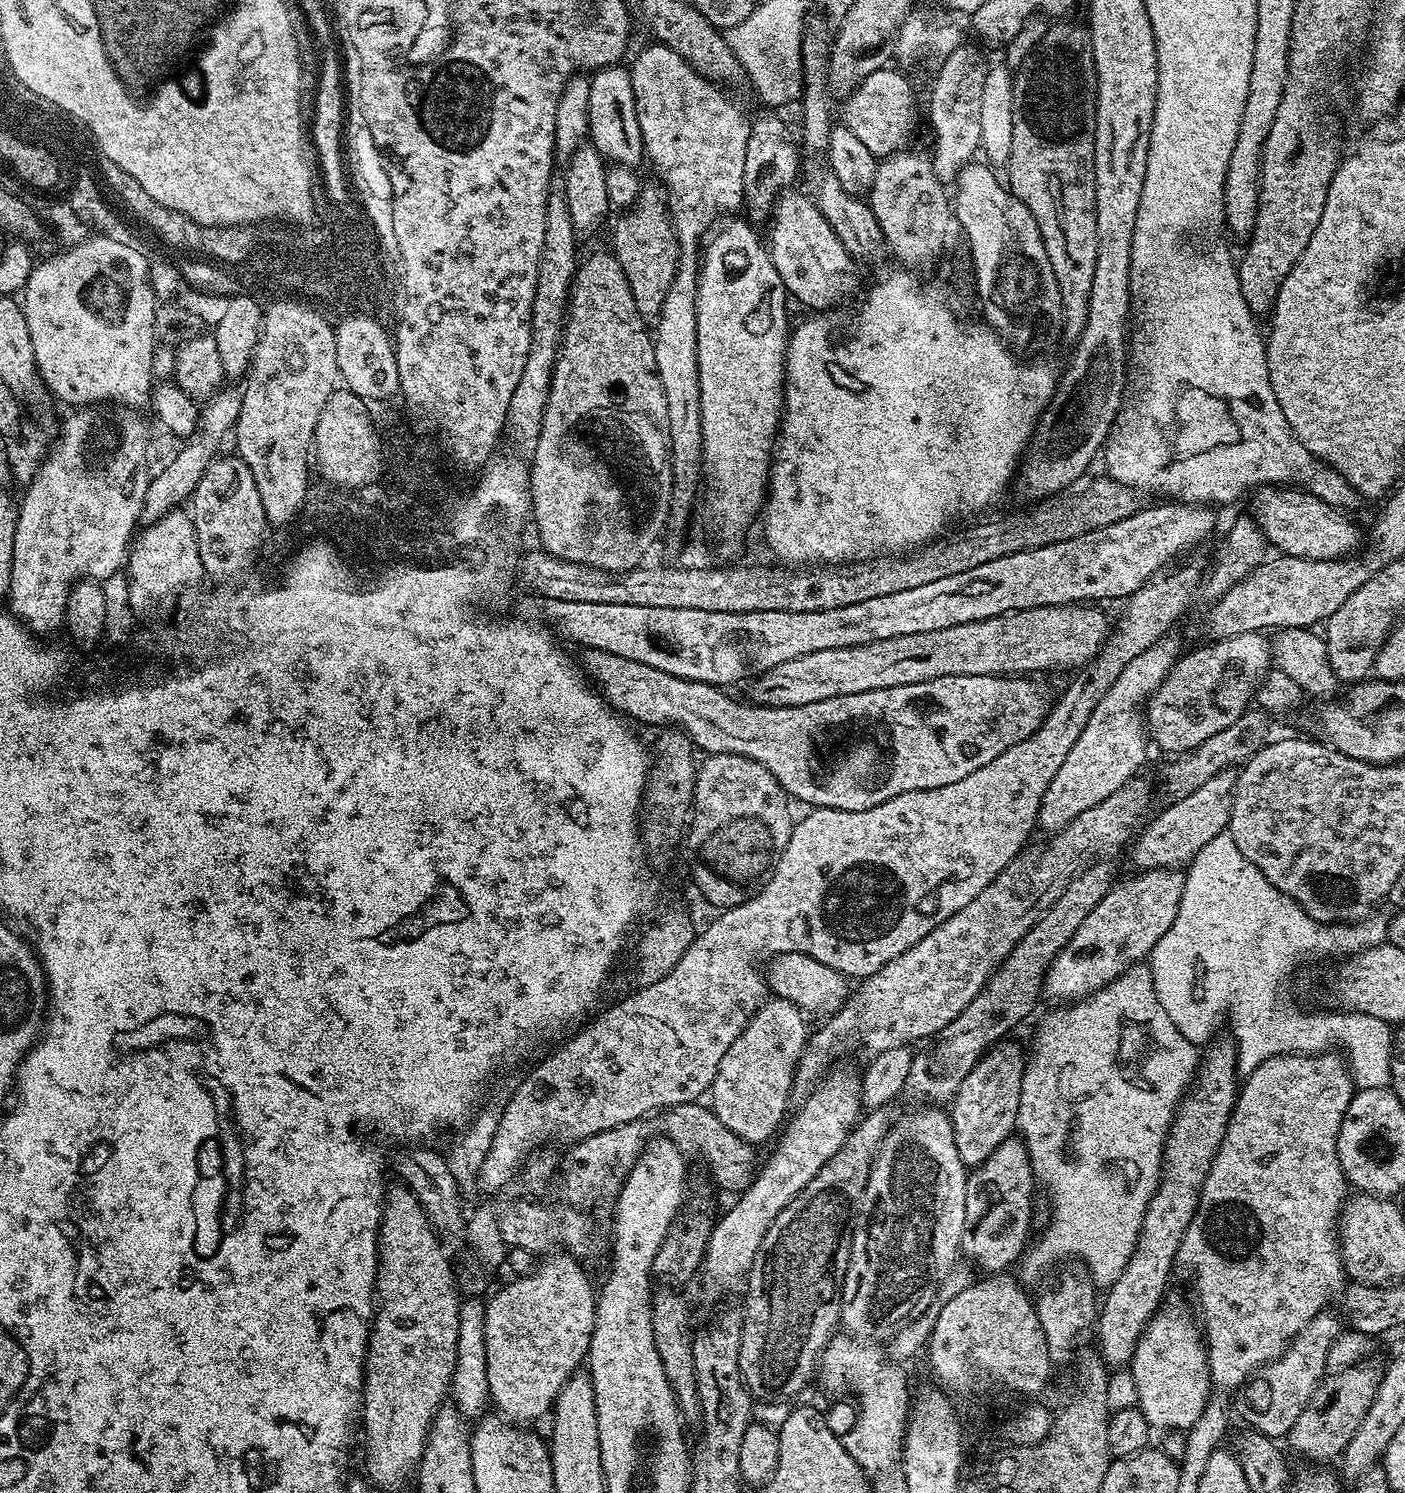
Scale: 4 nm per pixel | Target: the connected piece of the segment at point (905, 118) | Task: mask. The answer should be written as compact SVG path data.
M892 66L879 68L867 76L843 97L842 103L843 127L848 128L874 157L883 158L901 151L907 145L904 143L916 132L916 96L907 78L895 72Z

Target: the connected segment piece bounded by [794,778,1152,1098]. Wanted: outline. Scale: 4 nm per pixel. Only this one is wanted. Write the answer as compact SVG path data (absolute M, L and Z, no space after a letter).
M1140 779L1126 781L1121 788L1114 790L1114 794L1110 794L1110 798L1098 802L1098 806L1082 810L1082 814L1078 814L1074 822L1070 822L1049 839L1052 841L1045 848L1029 847L1021 852L1004 867L998 878L994 878L994 882L990 882L990 886L986 886L986 890L982 890L982 894L978 894L978 898L974 898L974 902L962 906L958 914L946 918L942 926L930 930L930 934L926 934L922 942L910 946L910 950L886 962L882 970L878 970L873 976L863 977L857 983L860 985L857 988L855 985L854 991L845 1000L843 1008L832 1013L821 1023L824 1025L817 1032L815 1029L809 1035L796 1070L795 1095L806 1097L817 1081L835 1065L832 1063L839 1056L846 1055L851 1048L864 1047L865 1057L871 1058L882 1054L884 1050L890 1050L891 1047L911 1045L912 1040L919 1036L935 1037L937 1032L954 1022L954 1018L958 1018L958 1014L962 1014L962 1010L966 1010L966 1006L974 1002L976 995L984 989L989 976L1010 955L1016 943L1039 922L1050 906L1054 906L1054 902L1058 902L1058 898L1062 898L1072 879L1097 858L1103 857L1100 855L1108 847L1116 848L1124 843L1127 845L1137 835L1139 826L1149 815L1148 804L1152 798L1151 786Z

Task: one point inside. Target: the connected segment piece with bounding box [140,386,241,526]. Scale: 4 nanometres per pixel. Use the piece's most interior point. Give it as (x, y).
(172, 488)

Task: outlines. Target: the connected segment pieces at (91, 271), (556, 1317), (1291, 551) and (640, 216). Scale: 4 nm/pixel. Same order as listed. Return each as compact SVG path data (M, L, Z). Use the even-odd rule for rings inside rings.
M101 238L92 240L92 244L84 244L84 248L76 248L76 252L68 252L68 256L49 255L49 260L44 260L35 265L30 278L24 283L22 289L22 307L26 326L30 326L30 342L34 342L34 358L40 377L44 379L44 386L57 401L65 400L68 406L91 406L101 402L115 402L137 410L143 409L149 403L154 387L152 371L150 370L150 358L154 358L154 350L157 346L155 334L155 312L158 305L158 296L148 292L146 283L146 261L141 260L136 252L130 250L130 246L112 244L112 240Z
M552 1254L541 1260L532 1273L509 1279L505 1288L498 1289L486 1300L484 1309L489 1399L498 1408L499 1415L516 1426L529 1425L528 1422L545 1417L552 1410L562 1386L585 1363L596 1317L598 1292L588 1281L580 1265L583 1263L567 1254Z
M1260 486L1255 489L1251 519L1277 553L1311 560L1339 560L1347 558L1362 544L1362 532L1347 520L1339 508L1322 502L1322 498L1307 490L1289 490L1284 486ZM1360 544L1360 545L1359 545ZM1357 547L1357 548L1356 548Z
M641 187L635 204L621 216L624 217L612 228L610 251L618 266L622 266L626 282L630 282L630 294L634 294L638 314L642 314L646 322L652 322L660 315L662 302L666 302L670 282L674 280L680 261L678 238L674 234L672 220L668 217L668 206L663 191L659 187Z

